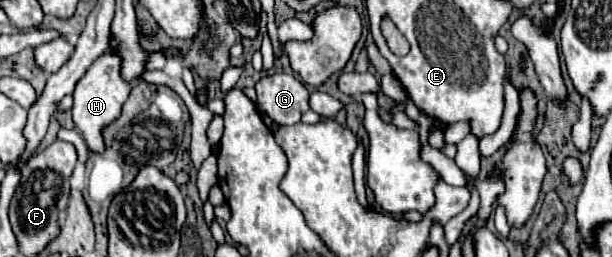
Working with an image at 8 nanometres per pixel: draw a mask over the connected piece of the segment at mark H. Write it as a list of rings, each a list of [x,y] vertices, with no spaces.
[[[103,54],[93,62],[93,66],[85,72],[85,78],[77,82],[77,88],[73,92],[73,124],[83,132],[83,138],[87,142],[87,148],[91,152],[103,152],[105,142],[103,142],[103,130],[121,116],[121,106],[127,100],[131,86],[121,78],[119,74],[121,62],[117,62],[115,54]]]

